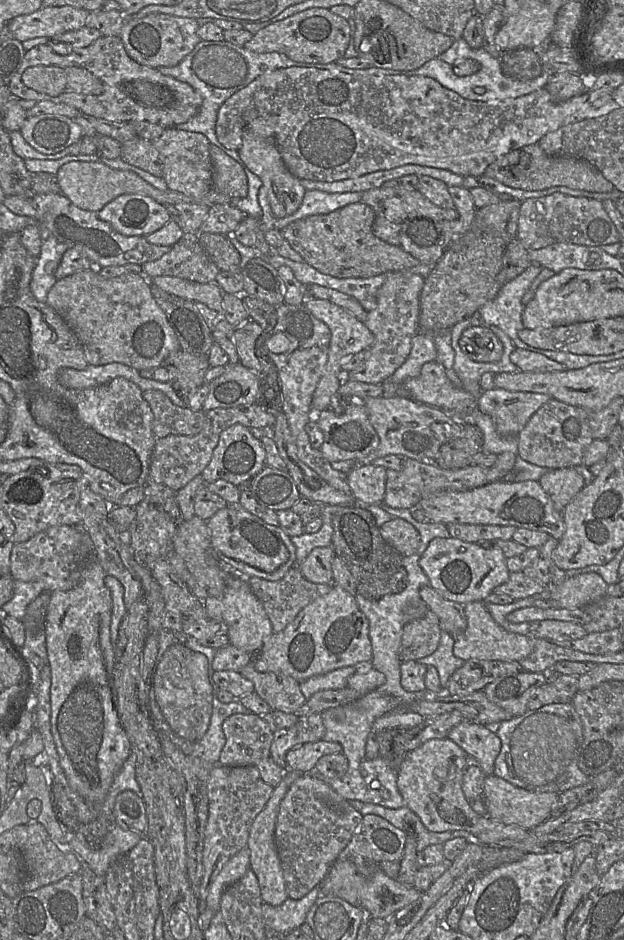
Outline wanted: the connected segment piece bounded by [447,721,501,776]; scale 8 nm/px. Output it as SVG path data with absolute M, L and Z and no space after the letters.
M462 721L452 728L447 738L475 758L486 776L494 772L494 764L501 750L501 741L492 730L497 725L482 725Z

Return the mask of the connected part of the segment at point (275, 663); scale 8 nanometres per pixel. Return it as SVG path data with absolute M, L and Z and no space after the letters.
M332 585L329 593L303 608L284 630L272 633L251 662L259 672L276 672L302 682L339 668L369 664L371 660L367 617L359 609L355 596Z

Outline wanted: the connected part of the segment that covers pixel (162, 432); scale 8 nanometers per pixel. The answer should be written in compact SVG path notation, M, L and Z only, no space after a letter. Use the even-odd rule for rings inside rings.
M146 390L142 395L154 414L152 432L156 439L168 435L194 436L202 430L205 412L179 407L159 390Z

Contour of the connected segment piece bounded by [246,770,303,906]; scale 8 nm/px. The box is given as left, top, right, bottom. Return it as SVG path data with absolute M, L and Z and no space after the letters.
M285 771L282 781L274 788L272 796L266 806L255 818L246 845L250 853L250 869L257 877L262 901L270 906L280 906L288 899L285 880L275 844L275 827L282 800L289 791L293 782L301 775L303 775L303 773L299 771Z

